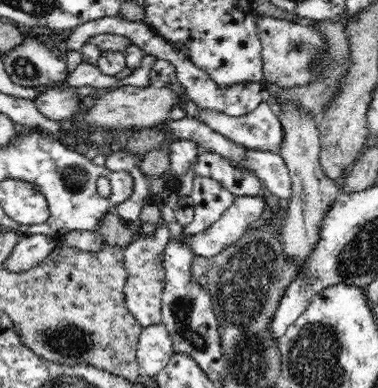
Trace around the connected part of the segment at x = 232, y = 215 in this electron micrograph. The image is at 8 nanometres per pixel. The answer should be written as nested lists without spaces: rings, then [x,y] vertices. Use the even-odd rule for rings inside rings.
[[[237,196],[232,206],[229,206],[226,213],[209,228],[196,234],[182,234],[171,237],[194,255],[205,256],[209,259],[216,256],[242,235],[250,230],[251,224],[261,221],[263,212],[267,209],[264,196]]]

